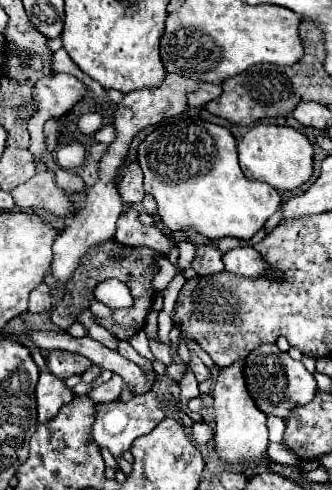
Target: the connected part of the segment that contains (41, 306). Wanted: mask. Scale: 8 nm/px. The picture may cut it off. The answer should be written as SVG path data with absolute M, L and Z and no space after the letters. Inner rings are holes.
M40 282L32 292L30 292L30 312L46 312L50 308L50 288L46 282Z

